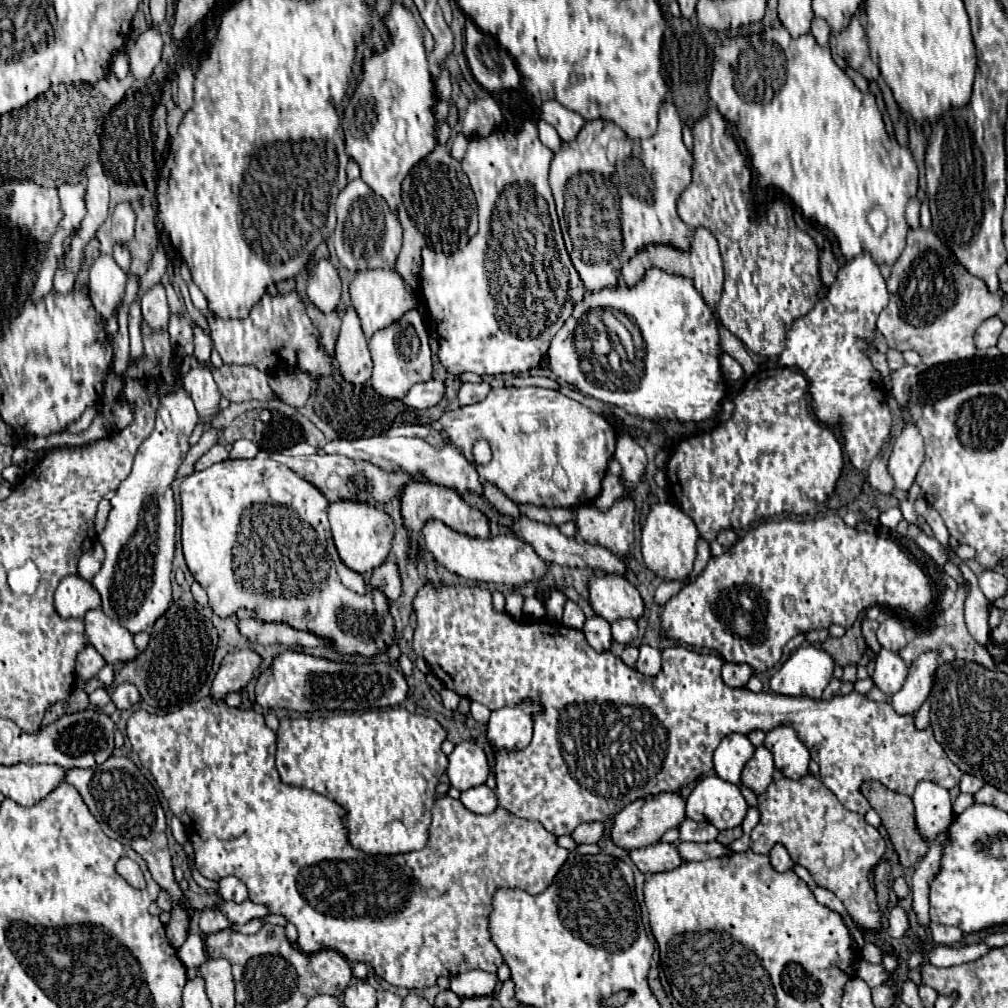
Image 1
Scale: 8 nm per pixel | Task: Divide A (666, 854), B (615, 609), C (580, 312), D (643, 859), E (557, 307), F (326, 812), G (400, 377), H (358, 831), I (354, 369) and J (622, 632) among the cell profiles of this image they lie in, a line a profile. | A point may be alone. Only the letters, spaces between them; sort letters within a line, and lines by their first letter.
A D
B
C
E
F
G
H
I
J

